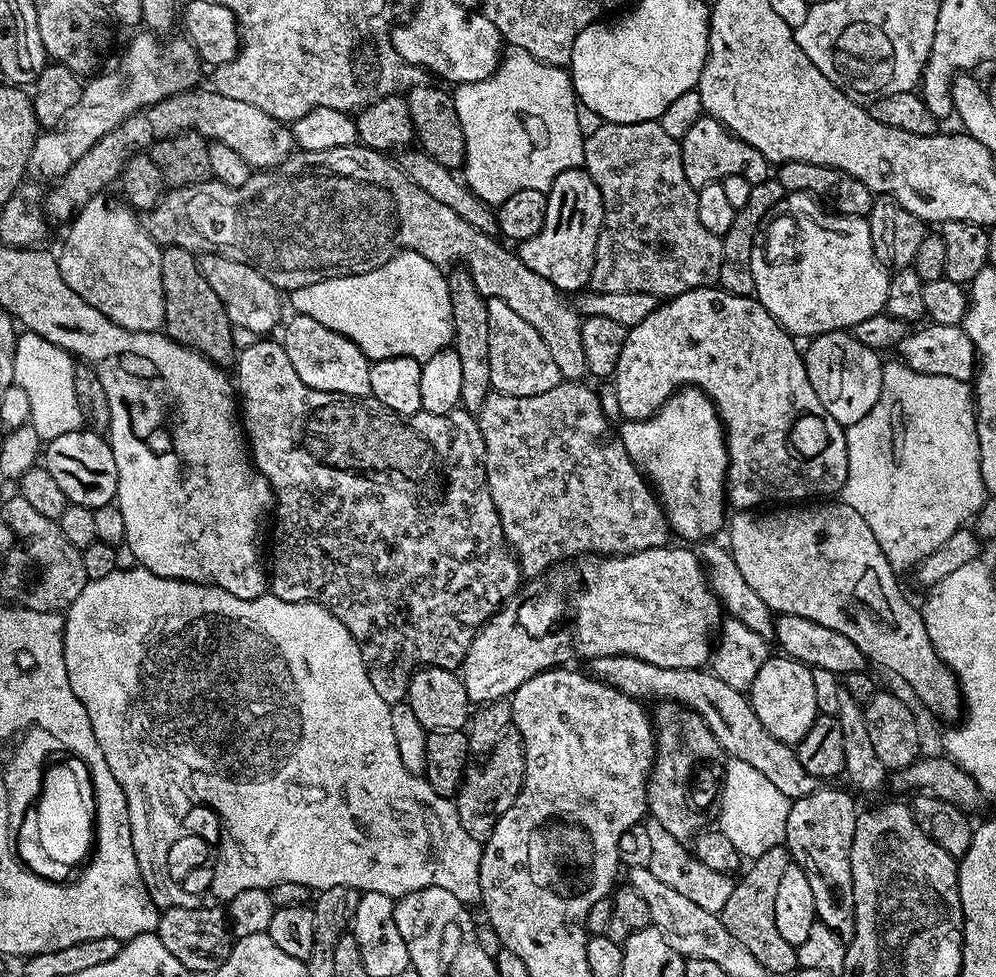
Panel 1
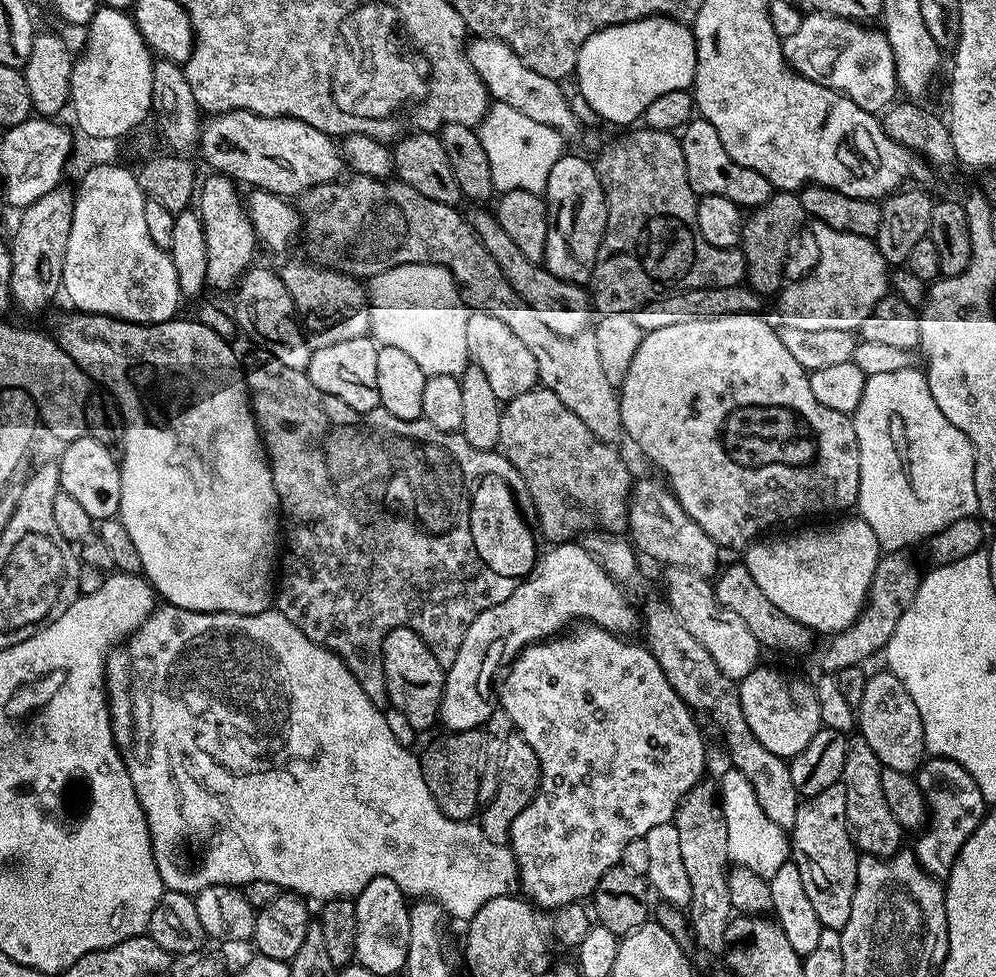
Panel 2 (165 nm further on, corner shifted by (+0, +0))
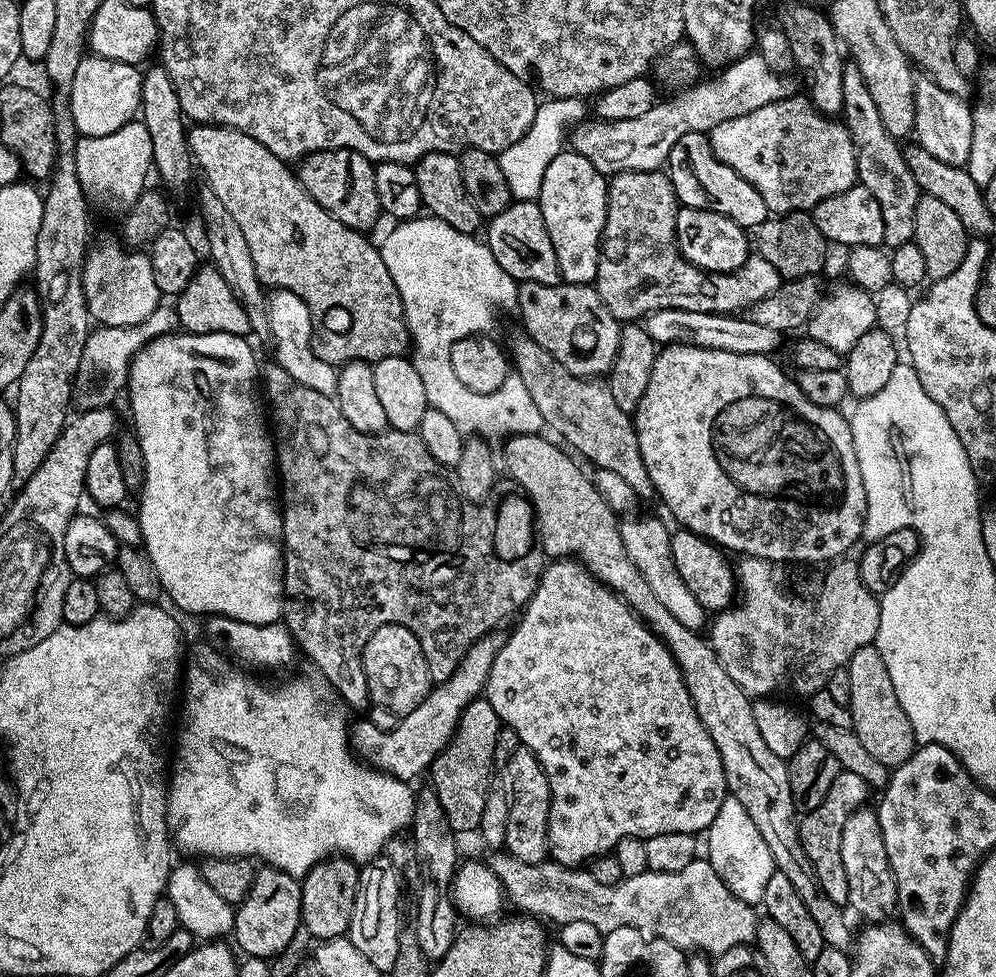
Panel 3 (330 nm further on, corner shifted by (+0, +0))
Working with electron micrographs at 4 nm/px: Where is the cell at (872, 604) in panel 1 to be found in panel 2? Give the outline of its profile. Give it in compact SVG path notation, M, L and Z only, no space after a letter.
M844 518L777 540L757 539L742 552L742 562L750 570L750 578L758 582L762 594L782 614L790 614L794 622L816 634L835 634L852 627L868 601L870 582L882 555L878 538L874 538L874 530L870 530L865 520L840 519Z

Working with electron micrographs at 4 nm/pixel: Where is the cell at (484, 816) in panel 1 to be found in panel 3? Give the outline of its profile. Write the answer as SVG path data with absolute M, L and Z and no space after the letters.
M516 746L508 756L508 776L512 779L510 787L511 804L509 820L506 822L504 848L518 862L543 864L549 855L548 819L550 818L550 786L544 773L544 767L529 748Z

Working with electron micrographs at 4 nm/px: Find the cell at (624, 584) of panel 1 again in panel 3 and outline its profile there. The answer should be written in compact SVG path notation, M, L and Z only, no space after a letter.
M489 634L483 636L478 642L474 642L474 646L470 646L470 650L464 655L462 662L458 664L458 670L454 670L454 674L450 674L450 678L446 682L435 685L428 693L427 698L418 706L414 706L414 710L410 710L410 714L399 717L392 729L379 729L368 718L363 718L354 726L351 725L350 747L353 753L363 763L375 768L376 771L385 772L387 776L393 776L399 780L412 782L415 781L415 776L420 776L423 772L425 775L431 769L432 763L438 758L438 754L448 745L450 738L456 733L461 714L468 709L468 705L473 700L483 693L484 684L490 674L490 666L502 643L501 637L498 637L499 635Z

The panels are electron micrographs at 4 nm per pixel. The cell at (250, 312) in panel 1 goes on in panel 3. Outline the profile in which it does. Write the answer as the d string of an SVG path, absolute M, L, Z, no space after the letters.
M278 288L267 293L266 307L270 340L276 343L275 363L280 364L282 370L286 370L286 374L294 377L294 382L302 382L302 386L310 386L310 390L318 390L318 394L335 397L338 368L330 362L322 362L322 358L318 358L318 354L312 352L314 321L306 302L302 302L298 294Z

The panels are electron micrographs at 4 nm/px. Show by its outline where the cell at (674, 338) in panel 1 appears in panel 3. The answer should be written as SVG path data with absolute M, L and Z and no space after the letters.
M679 343L661 347L656 354L654 370L650 370L646 394L642 394L642 400L638 402L634 413L638 450L642 454L642 462L646 462L646 470L650 474L650 482L656 488L658 500L668 507L668 512L677 520L677 525L689 528L691 532L698 533L729 553L740 552L736 554L741 557L757 556L773 562L793 560L796 564L827 565L851 553L848 551L856 543L861 543L864 535L866 486L862 482L862 470L858 466L858 454L854 450L852 426L845 413L843 416L843 411L814 406L814 402L802 394L795 379L791 375L787 376L772 359L771 355L738 354L698 344Z

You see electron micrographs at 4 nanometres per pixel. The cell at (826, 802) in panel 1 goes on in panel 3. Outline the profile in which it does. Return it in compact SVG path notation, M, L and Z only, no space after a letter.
M837 771L834 782L830 782L830 790L826 790L826 798L822 798L822 802L814 810L803 813L799 821L800 841L812 867L812 873L816 875L816 881L822 886L826 898L841 906L848 903L846 869L842 866L842 826L850 814L869 803L868 795L868 784L858 778L857 774Z

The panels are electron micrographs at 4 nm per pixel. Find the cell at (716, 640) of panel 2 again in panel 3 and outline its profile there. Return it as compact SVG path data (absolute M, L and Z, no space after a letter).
M644 516L641 520L620 520L620 537L622 546L626 546L626 554L630 554L630 562L638 566L638 571L642 573L642 578L650 585L650 590L662 601L662 606L682 622L690 630L700 632L703 629L704 616L706 610L694 598L694 593L686 587L686 582L682 582L682 574L674 566L674 558L670 554L670 542L672 532L660 520L655 520L652 516Z

